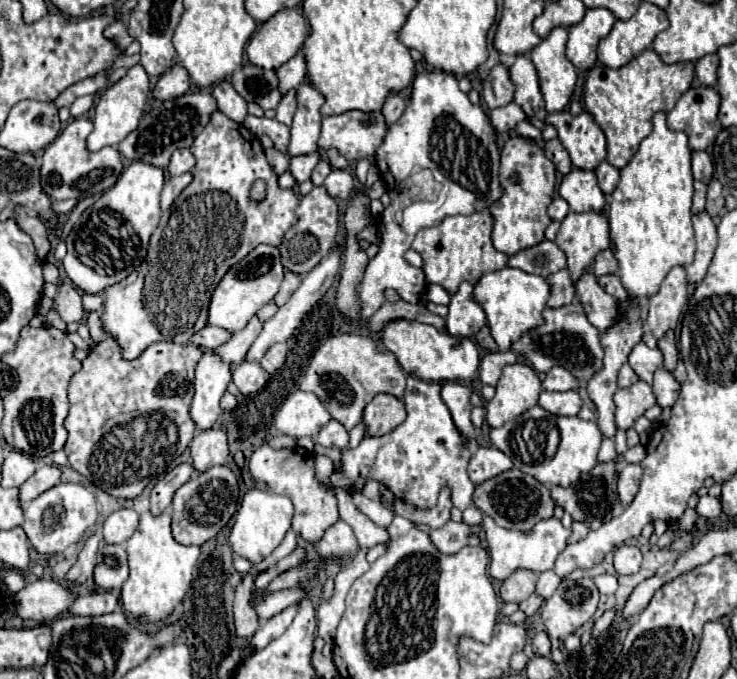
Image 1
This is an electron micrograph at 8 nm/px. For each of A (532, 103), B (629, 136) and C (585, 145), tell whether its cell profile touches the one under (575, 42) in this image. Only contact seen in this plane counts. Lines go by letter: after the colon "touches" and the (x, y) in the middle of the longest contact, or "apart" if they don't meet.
A: apart
B: touches (590, 68)
C: apart

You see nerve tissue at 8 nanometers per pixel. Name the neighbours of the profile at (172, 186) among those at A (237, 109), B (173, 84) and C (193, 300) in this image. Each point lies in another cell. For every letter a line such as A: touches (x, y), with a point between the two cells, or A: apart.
A: apart
B: apart
C: touches (180, 192)

